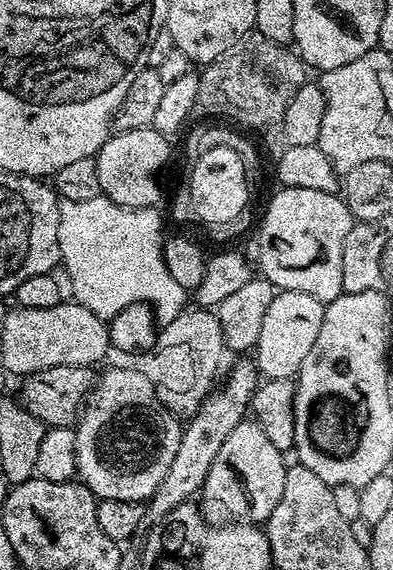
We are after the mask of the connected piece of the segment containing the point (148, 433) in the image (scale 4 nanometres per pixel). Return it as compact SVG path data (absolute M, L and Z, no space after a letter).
M115 367L95 378L74 426L76 477L101 501L147 502L178 452L181 418L158 398L152 378L132 367Z

